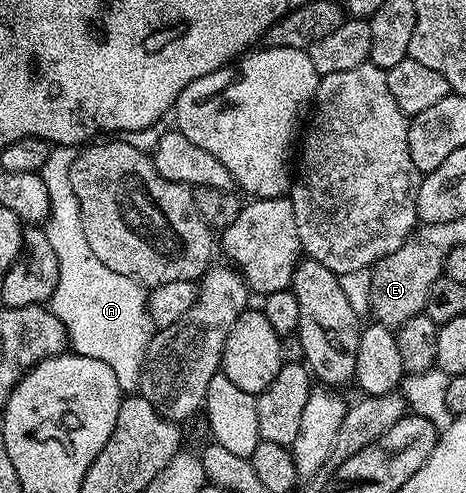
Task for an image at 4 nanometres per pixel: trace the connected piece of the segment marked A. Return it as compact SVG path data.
M56 145L45 159L41 176L45 183L45 191L49 191L49 211L45 228L49 235L49 243L57 255L57 287L53 291L49 308L67 332L67 340L74 352L85 355L89 359L101 359L101 363L109 363L113 367L113 375L117 375L120 390L135 391L139 387L139 371L143 368L143 356L147 353L147 344L153 336L151 314L147 312L149 293L138 281L125 275L117 275L117 271L109 271L85 239L85 231L81 227L81 211L77 203L77 195L73 191L73 183L69 180L69 171L73 167L73 159L77 152L73 145Z

